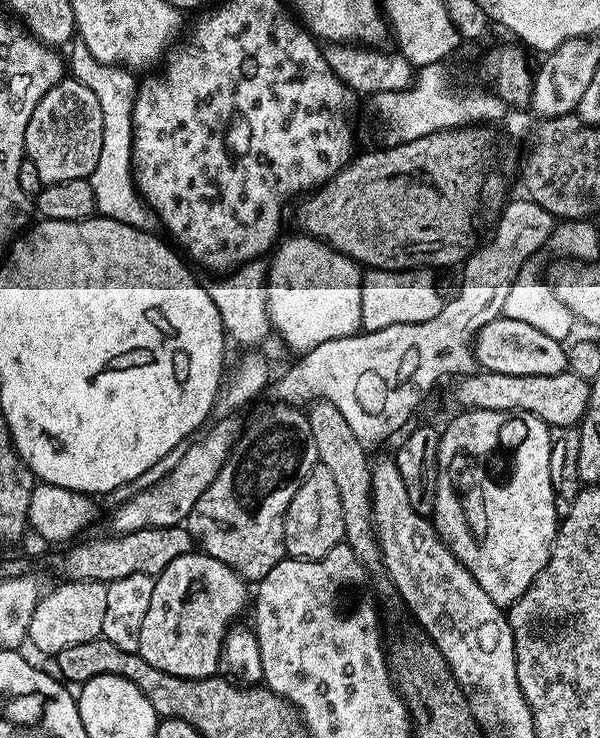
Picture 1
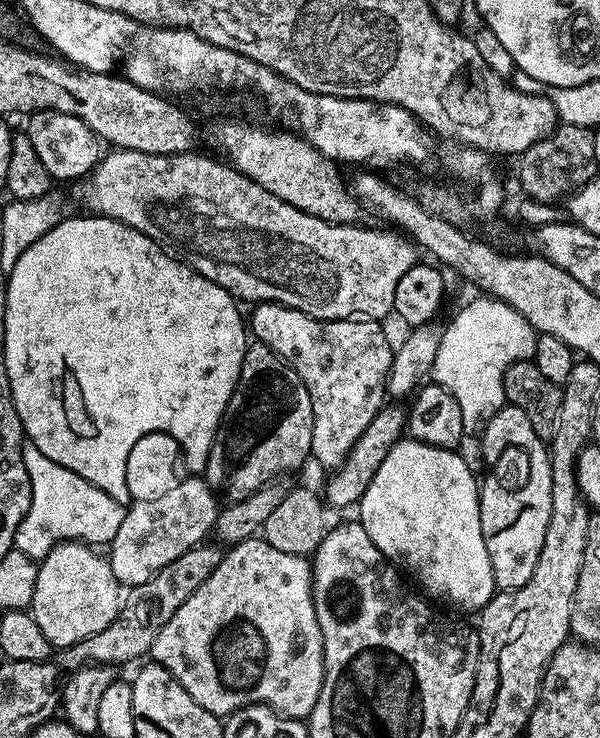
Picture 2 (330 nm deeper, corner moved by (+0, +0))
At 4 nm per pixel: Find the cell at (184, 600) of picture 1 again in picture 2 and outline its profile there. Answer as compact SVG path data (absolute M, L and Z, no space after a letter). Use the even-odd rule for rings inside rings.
M263 538L243 540L241 544L231 545L221 555L220 564L214 570L214 574L210 574L210 578L206 578L206 582L202 582L202 586L198 586L198 590L194 590L194 594L190 594L190 598L186 598L186 602L182 602L178 610L174 610L174 618L170 618L170 622L166 622L162 630L158 630L158 638L154 638L150 656L155 663L170 670L170 674L182 686L182 690L186 690L186 694L190 694L190 698L194 698L194 702L198 702L202 710L210 710L218 717L226 718L236 709L245 708L248 704L267 704L284 716L304 720L314 710L314 702L318 702L318 694L322 690L324 681L322 630L318 626L318 618L314 610L312 566L309 557L282 554L282 550L274 550L274 546L267 544Z

